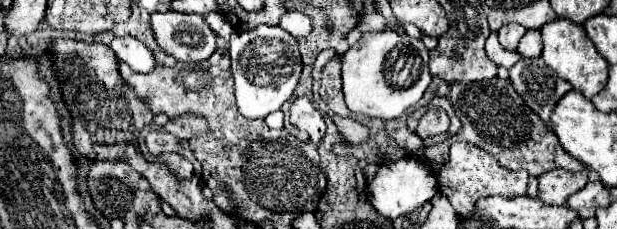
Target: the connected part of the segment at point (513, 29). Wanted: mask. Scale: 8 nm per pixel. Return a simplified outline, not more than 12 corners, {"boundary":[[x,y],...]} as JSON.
{"boundary":[[507,23],[497,31],[499,43],[515,51],[527,29]]}

